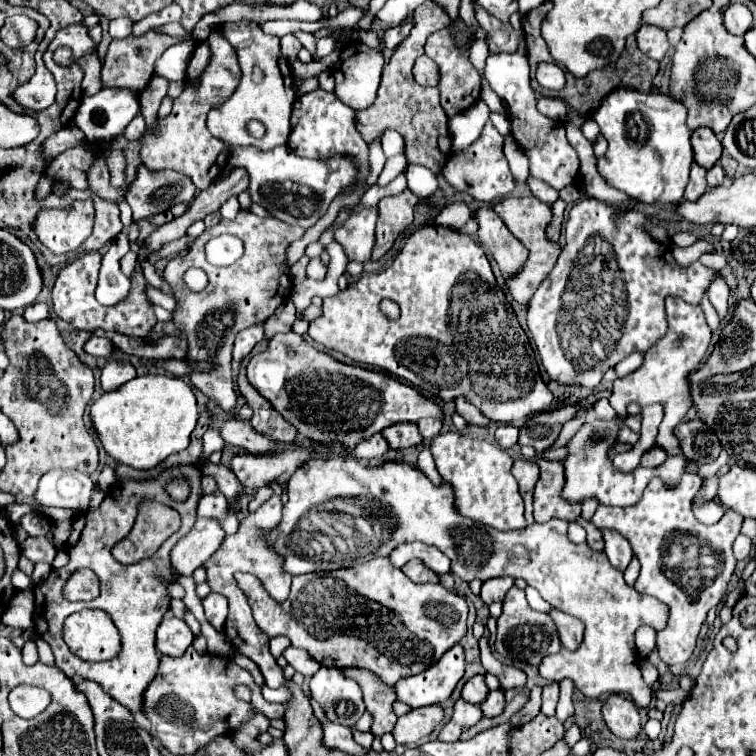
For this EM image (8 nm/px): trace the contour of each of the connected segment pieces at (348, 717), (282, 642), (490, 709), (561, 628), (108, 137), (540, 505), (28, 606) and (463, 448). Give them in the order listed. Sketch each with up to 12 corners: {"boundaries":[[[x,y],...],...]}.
{"boundaries":[[[318,669],[310,697],[328,721],[354,727],[366,711],[360,685]],[[286,637],[270,639],[272,657],[278,659],[290,641]],[[490,691],[480,705],[484,717],[496,717],[504,709],[504,693]],[[558,609],[548,613],[564,647],[574,651],[584,635],[584,623]],[[128,89],[84,97],[74,123],[92,143],[120,137],[138,113]],[[540,461],[534,519],[574,521],[580,503],[560,499],[564,461]],[[16,591],[2,623],[30,629],[34,625],[32,591]],[[456,431],[430,443],[456,511],[522,529],[524,503],[498,445]]]}

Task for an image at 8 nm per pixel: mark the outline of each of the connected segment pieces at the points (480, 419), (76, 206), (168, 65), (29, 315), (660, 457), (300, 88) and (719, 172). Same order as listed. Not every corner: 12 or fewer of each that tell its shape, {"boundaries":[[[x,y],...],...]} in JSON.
{"boundaries":[[[468,399],[454,401],[456,411],[470,423],[488,427],[490,419],[482,415]],[[92,201],[40,209],[34,231],[54,255],[92,233]],[[194,41],[166,49],[156,63],[156,75],[182,81]],[[40,301],[26,307],[22,315],[28,321],[42,321],[50,311]],[[652,447],[642,455],[642,467],[658,467],[666,459],[662,447]],[[296,79],[296,95],[306,95],[318,87],[316,79]],[[720,163],[708,169],[708,187],[724,183],[724,169]]]}

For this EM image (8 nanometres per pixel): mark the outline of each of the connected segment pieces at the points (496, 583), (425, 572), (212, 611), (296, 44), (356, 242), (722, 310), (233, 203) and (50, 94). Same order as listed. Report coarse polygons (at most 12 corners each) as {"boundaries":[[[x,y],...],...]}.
{"boundaries":[[[512,577],[482,583],[480,599],[490,605],[502,601],[512,587]],[[420,559],[402,567],[412,583],[438,583],[438,575]],[[218,593],[202,601],[206,619],[216,631],[224,631],[228,601]],[[292,35],[280,38],[284,58],[292,63],[302,44]],[[376,207],[354,211],[336,229],[350,261],[370,259]],[[724,275],[712,279],[708,295],[720,317],[730,315]],[[236,197],[220,207],[222,217],[234,219],[240,211]],[[42,61],[12,99],[26,111],[54,103],[56,85]]]}

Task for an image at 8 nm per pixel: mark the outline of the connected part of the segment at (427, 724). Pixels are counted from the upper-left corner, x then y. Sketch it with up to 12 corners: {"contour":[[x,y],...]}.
{"contour":[[440,705],[398,717],[392,735],[414,745],[440,725]]}

